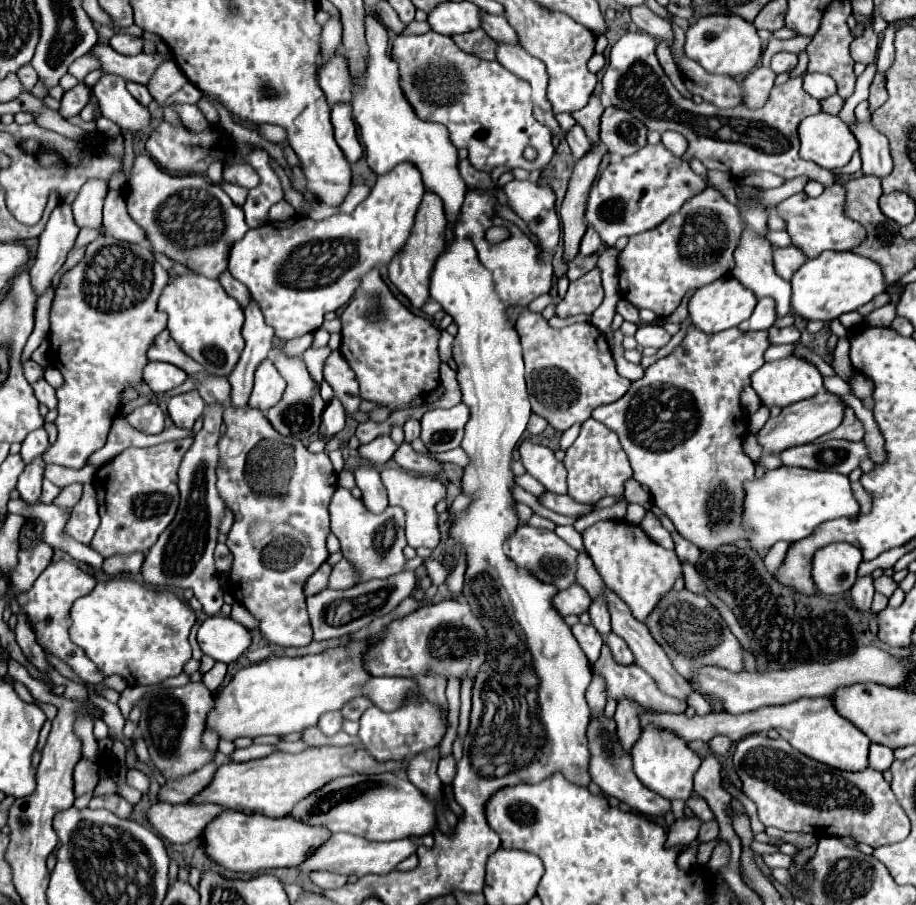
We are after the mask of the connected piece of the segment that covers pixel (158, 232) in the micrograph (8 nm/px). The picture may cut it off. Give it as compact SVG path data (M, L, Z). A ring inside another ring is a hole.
M136 154L134 164L130 170L130 180L128 180L128 192L124 192L124 200L128 206L130 216L134 222L144 228L154 252L170 256L174 262L184 264L186 268L218 278L226 268L228 268L228 252L236 240L240 240L250 228L244 222L244 212L238 204L232 202L232 198L220 190L220 186L208 182L206 176L200 174L168 174L162 170L148 154Z

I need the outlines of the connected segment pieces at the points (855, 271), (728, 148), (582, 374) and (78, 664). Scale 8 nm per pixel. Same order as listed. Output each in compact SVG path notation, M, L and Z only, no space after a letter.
M822 252L814 260L806 260L792 276L792 310L804 320L830 322L844 312L852 312L884 292L886 282L878 264L852 252Z
M644 32L624 34L612 46L610 62L602 76L604 88L600 98L604 106L618 106L628 110L632 116L640 118L648 126L648 130L656 130L660 134L666 130L674 130L684 134L690 144L684 158L698 158L706 168L716 168L730 176L738 176L744 170L766 170L782 176L784 180L808 176L810 180L818 180L824 186L834 184L832 172L798 156L798 124L806 116L822 112L820 102L806 94L806 90L802 88L804 74L790 78L780 86L774 86L768 102L758 110L750 110L746 108L746 104L720 110L714 104L694 104L692 100L684 98L664 74L654 48L654 38L646 36Z
M522 310L516 332L524 350L526 384L532 412L546 418L558 432L576 422L586 422L594 408L616 402L630 388L630 380L618 376L606 336L590 322L578 322L564 328L550 328L542 314Z
M60 560L60 562L52 562L40 576L38 580L34 582L32 590L28 592L22 592L16 596L16 602L20 604L20 608L26 612L30 624L32 624L32 630L36 634L36 640L38 644L52 656L60 658L64 664L68 664L76 674L78 678L84 682L84 684L100 684L104 680L104 674L100 674L96 670L96 666L86 658L86 654L82 652L82 648L78 648L76 644L70 642L68 638L68 630L70 630L70 606L76 598L80 596L86 596L92 588L96 586L96 580L92 574L84 572L80 566L76 566L74 562L66 562L66 560Z

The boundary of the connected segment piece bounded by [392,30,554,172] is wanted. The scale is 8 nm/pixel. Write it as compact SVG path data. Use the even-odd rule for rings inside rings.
M428 32L422 36L406 36L400 34L392 46L392 58L400 66L400 86L412 104L414 112L422 120L444 124L450 132L450 140L456 148L468 150L468 160L476 170L490 172L496 166L506 168L526 168L526 170L540 170L544 168L550 158L554 156L552 134L550 130L540 124L532 116L532 100L530 100L530 84L508 72L502 64L480 60L472 54L462 52L450 36L442 36L438 32ZM532 146L536 150L536 160L526 160L524 150Z

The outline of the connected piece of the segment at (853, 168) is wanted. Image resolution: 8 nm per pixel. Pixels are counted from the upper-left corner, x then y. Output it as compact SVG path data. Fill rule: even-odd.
M857 150L851 159L851 161L844 167L836 170L832 170L834 174L855 174L861 170L862 161L860 157L860 153Z

